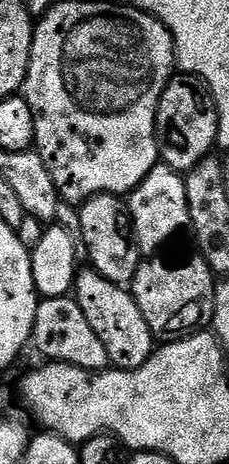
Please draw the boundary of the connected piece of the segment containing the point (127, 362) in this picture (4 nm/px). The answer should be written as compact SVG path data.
M85 270L77 272L72 297L80 309L84 309L84 317L88 317L88 325L92 325L104 349L108 349L111 364L119 371L140 369L156 346L152 329L148 329L148 321L144 321L144 313L140 313L133 294L123 284L108 281L99 271Z

